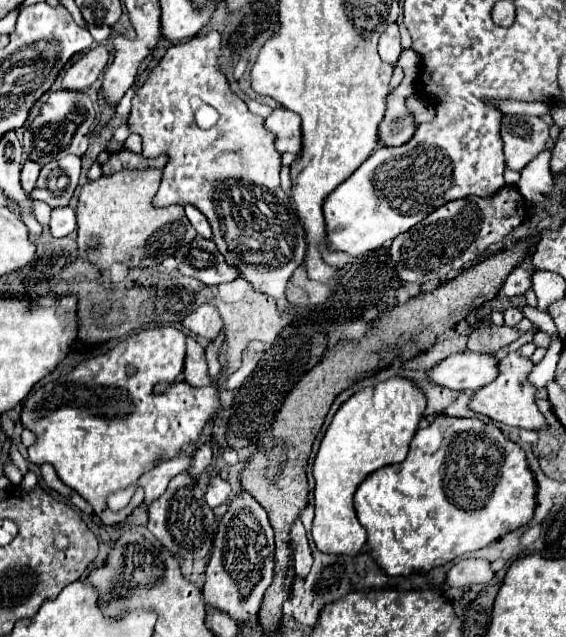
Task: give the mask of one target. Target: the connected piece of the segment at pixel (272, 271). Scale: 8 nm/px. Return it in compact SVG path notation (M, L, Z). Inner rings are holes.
M209 32L207 36L195 36L193 40L185 40L181 44L173 44L161 62L151 70L145 84L133 96L133 108L127 118L129 132L139 134L143 138L143 156L159 158L165 154L169 160L165 164L161 184L157 194L153 196L153 204L157 208L179 204L193 204L199 208L209 224L219 252L227 258L227 262L237 264L241 276L253 284L255 290L273 296L279 304L285 300L285 284L291 278L293 270L301 266L305 258L305 234L295 208L291 206L289 196L279 186L279 170L281 170L281 154L275 150L273 136L265 130L263 118L249 112L247 104L231 90L225 72L221 70L221 34ZM191 98L199 98L201 102L211 104L219 112L219 122L211 130L201 130L195 126Z

